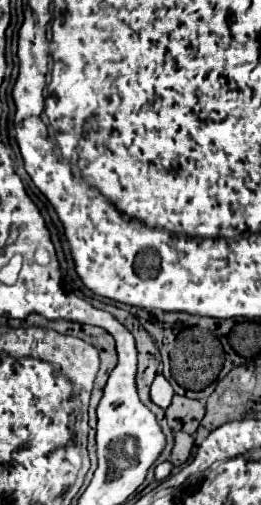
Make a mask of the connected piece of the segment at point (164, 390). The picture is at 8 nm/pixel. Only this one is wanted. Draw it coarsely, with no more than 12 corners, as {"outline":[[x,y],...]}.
{"outline":[[163,374],[151,384],[151,400],[159,408],[169,408],[173,386]]}

